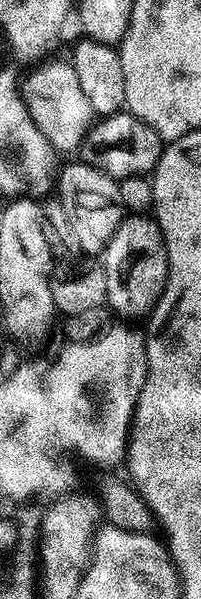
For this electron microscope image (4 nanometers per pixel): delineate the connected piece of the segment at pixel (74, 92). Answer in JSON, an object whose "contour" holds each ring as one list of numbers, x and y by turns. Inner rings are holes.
{"contour":[[44,61,26,75,21,86,21,93,26,101,27,110,33,116,33,124,41,128,45,140,49,140,51,147,60,155,74,155,97,116,84,90,81,89,81,83,77,80,77,72,73,72,70,61,51,61]]}

